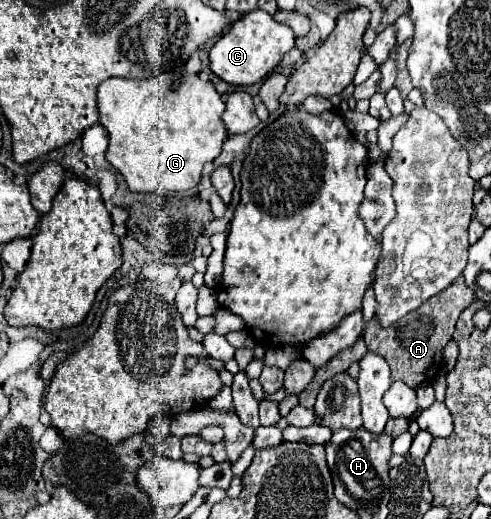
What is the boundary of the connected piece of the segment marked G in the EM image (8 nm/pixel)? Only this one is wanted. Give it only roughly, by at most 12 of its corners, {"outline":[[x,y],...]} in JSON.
{"outline":[[183,65],[97,91],[131,191],[185,191],[227,139]]}

